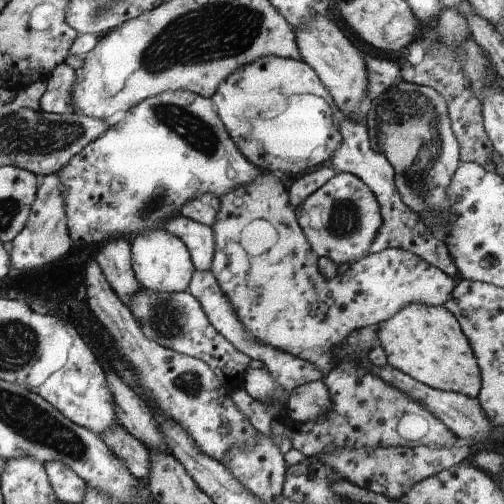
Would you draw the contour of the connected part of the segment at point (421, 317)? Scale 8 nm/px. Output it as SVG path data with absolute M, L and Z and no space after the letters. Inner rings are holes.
M408 304L392 319L378 324L378 343L382 346L387 364L407 373L422 384L434 389L464 394L477 398L483 380L471 344L459 324L458 318L445 306Z

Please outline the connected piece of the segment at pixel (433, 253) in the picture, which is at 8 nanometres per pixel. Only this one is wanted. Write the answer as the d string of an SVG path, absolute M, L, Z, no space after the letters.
M344 115L337 116L340 124L340 135L343 137L343 143L336 150L335 155L331 157L330 162L337 172L354 174L360 178L372 190L382 214L382 226L376 236L376 240L370 244L370 253L378 253L388 248L402 248L409 252L415 253L416 256L422 257L428 264L435 268L442 269L448 276L454 279L459 278L459 270L456 269L455 261L448 253L446 244L426 228L424 220L412 212L400 198L394 181L394 169L383 154L377 154L370 147L370 138L368 128L365 124L358 124L352 118L346 118Z

